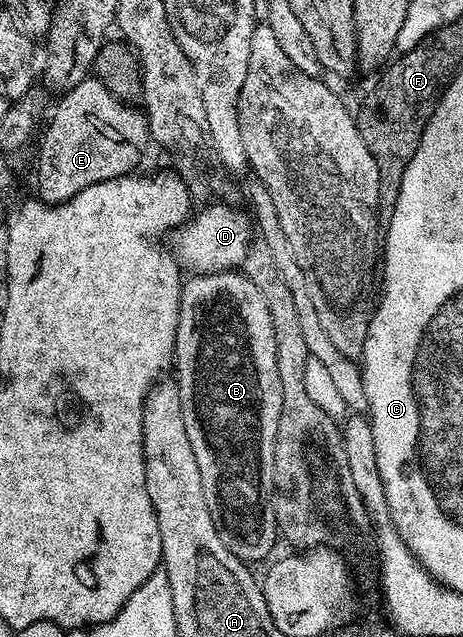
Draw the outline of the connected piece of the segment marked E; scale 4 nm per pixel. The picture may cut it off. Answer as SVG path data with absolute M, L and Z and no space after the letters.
M95 77L85 78L61 98L64 99L57 104L56 111L44 130L40 155L36 158L36 186L40 189L38 198L49 204L70 200L78 196L78 192L94 184L102 184L102 180L114 180L133 173L139 167L136 165L144 154L144 145L149 145L150 142L145 111L115 98Z

